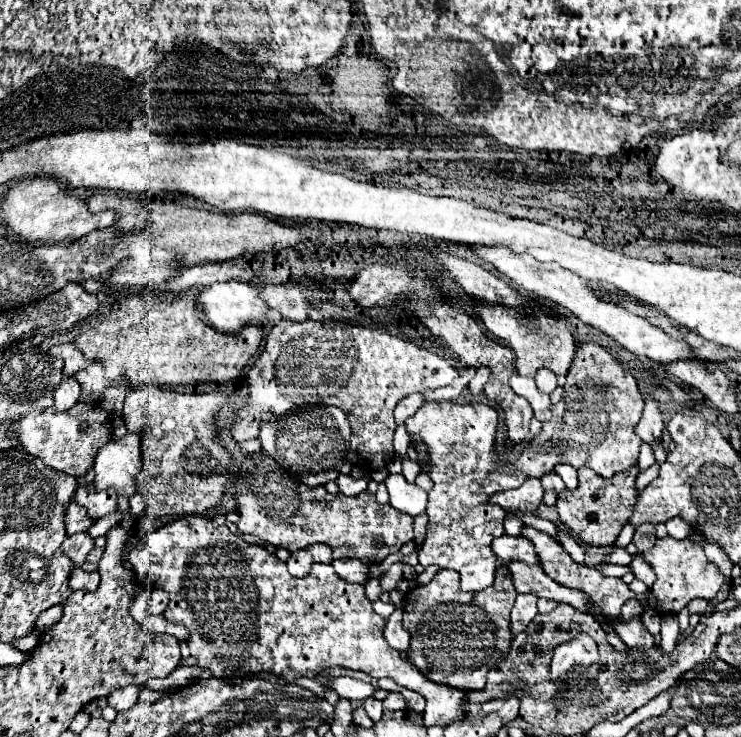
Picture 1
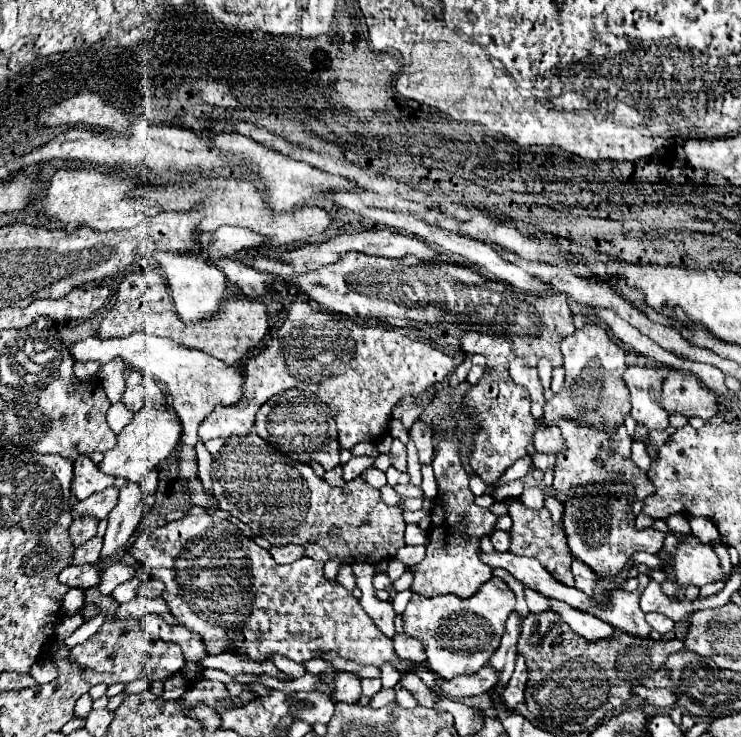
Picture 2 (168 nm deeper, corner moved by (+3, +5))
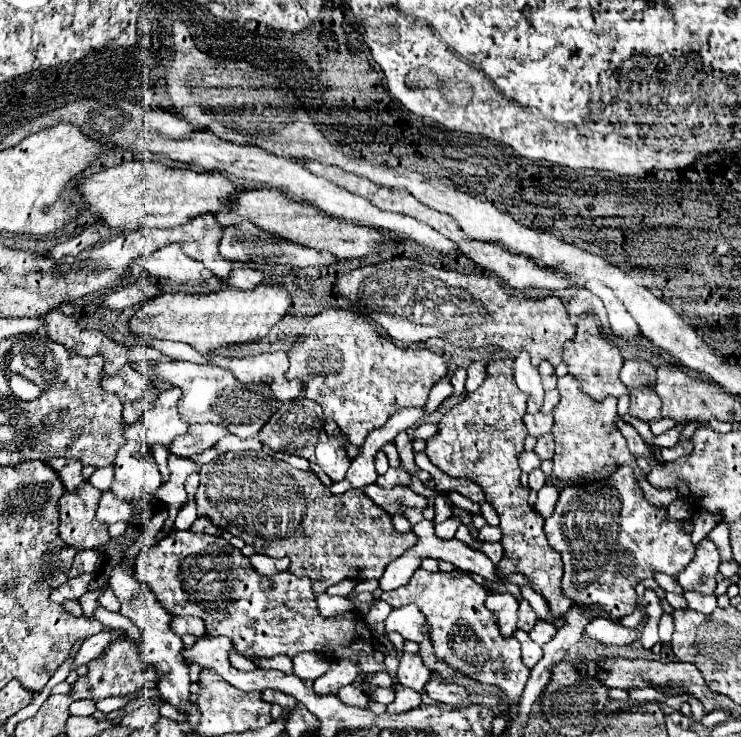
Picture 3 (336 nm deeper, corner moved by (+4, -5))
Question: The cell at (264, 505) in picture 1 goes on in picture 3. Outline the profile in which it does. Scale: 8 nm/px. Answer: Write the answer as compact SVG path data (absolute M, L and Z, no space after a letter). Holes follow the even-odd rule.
M246 450L246 452L226 452L220 454L210 464L200 468L200 488L194 498L198 506L198 516L206 516L218 528L228 530L232 536L242 538L246 544L254 546L258 554L270 558L290 558L290 572L294 576L306 576L312 580L314 596L326 592L328 586L340 580L368 580L380 578L386 566L402 556L408 548L416 544L416 534L400 534L392 526L390 514L376 506L362 490L352 490L342 496L330 494L330 490L312 472L296 470L286 462L274 460L268 450Z

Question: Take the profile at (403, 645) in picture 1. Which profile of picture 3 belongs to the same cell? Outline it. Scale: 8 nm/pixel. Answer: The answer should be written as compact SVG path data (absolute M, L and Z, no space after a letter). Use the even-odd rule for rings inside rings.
M402 654L398 666L398 682L406 688L422 692L424 684L430 680L430 670L422 664L420 654Z

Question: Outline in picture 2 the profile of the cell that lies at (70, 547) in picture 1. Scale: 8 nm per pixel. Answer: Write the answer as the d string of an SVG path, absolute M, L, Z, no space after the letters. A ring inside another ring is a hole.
M75 518L73 524L69 526L69 538L71 544L77 548L81 544L85 544L87 540L91 540L97 532L97 520L95 518Z

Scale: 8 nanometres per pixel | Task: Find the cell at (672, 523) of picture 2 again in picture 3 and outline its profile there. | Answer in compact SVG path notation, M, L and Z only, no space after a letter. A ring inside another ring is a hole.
M702 510L702 512L696 512L696 514L692 516L692 522L694 522L692 540L694 540L694 544L698 544L702 538L706 538L706 536L710 534L710 530L712 530L712 528L716 528L716 526L718 526L720 516L710 514L710 512Z

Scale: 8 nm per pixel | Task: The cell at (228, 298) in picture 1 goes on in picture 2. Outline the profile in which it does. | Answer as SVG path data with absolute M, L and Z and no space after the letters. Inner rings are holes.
M157 252L155 258L159 260L167 280L169 280L169 288L173 292L173 302L175 302L175 312L179 314L181 320L185 320L185 322L205 320L219 312L229 288L225 282L225 274L215 264L201 262L189 254L179 256L179 254L169 254L169 252Z

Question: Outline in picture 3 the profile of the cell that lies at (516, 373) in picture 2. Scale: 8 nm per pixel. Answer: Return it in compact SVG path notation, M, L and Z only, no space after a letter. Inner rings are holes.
M522 352L514 360L514 380L522 392L528 394L528 412L536 414L542 406L544 398L544 388L540 380L540 372L536 366L532 366L528 352Z

